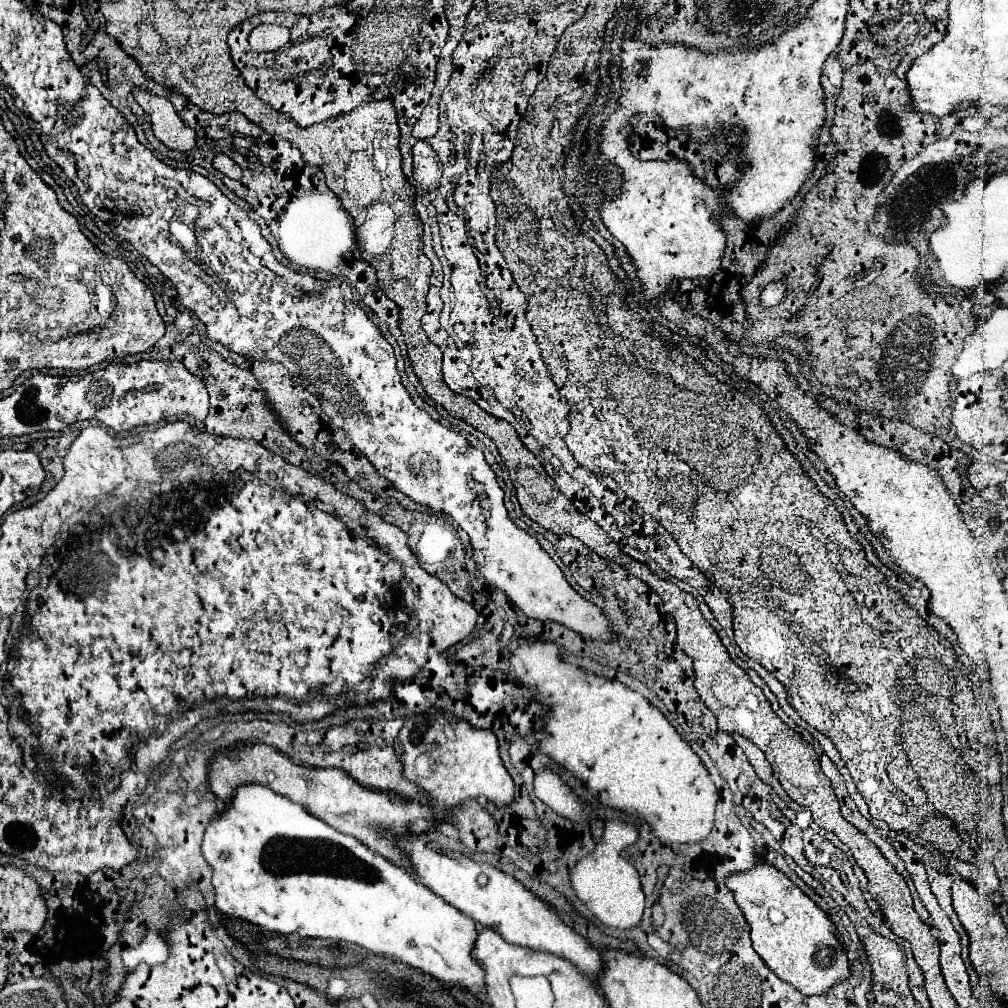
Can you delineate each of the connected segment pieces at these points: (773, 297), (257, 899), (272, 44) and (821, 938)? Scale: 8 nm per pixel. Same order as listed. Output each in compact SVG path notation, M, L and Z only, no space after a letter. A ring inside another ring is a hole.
M772 281L768 283L762 293L760 293L760 305L764 309L770 309L770 307L776 307L780 305L782 301L786 299L786 285L784 281Z
M264 785L236 787L230 805L210 819L202 839L202 855L214 869L212 885L216 891L216 907L226 917L238 917L282 935L296 933L300 937L354 943L370 953L422 969L450 985L460 985L474 995L484 993L484 973L470 957L470 949L478 937L474 921L442 897L430 893L424 885L418 885L402 867L372 853L354 837L338 833L310 815L302 805L292 803ZM218 851L230 851L230 859L222 861Z
M260 25L250 35L250 47L254 51L276 51L290 39L290 31L280 25Z
M758 859L752 869L728 875L726 887L734 893L750 925L754 951L782 981L804 995L822 995L828 987L850 977L848 957L838 941L836 925L774 865Z

